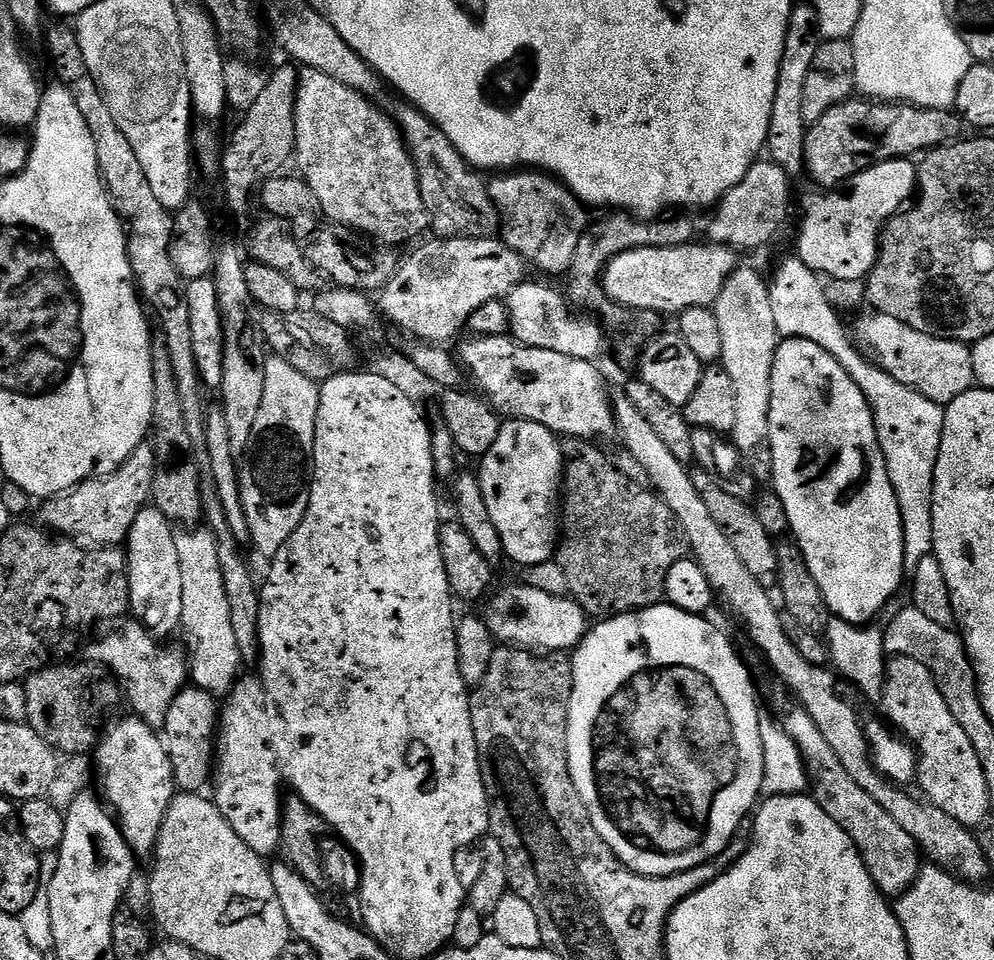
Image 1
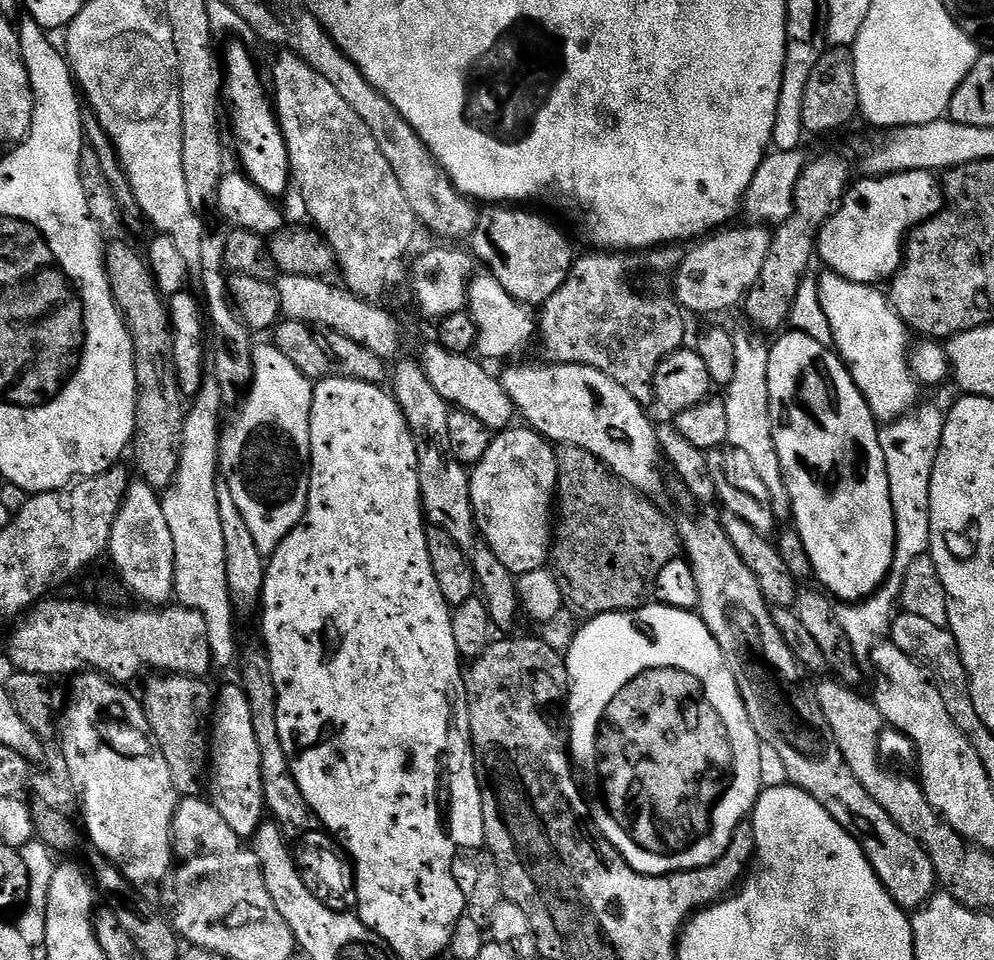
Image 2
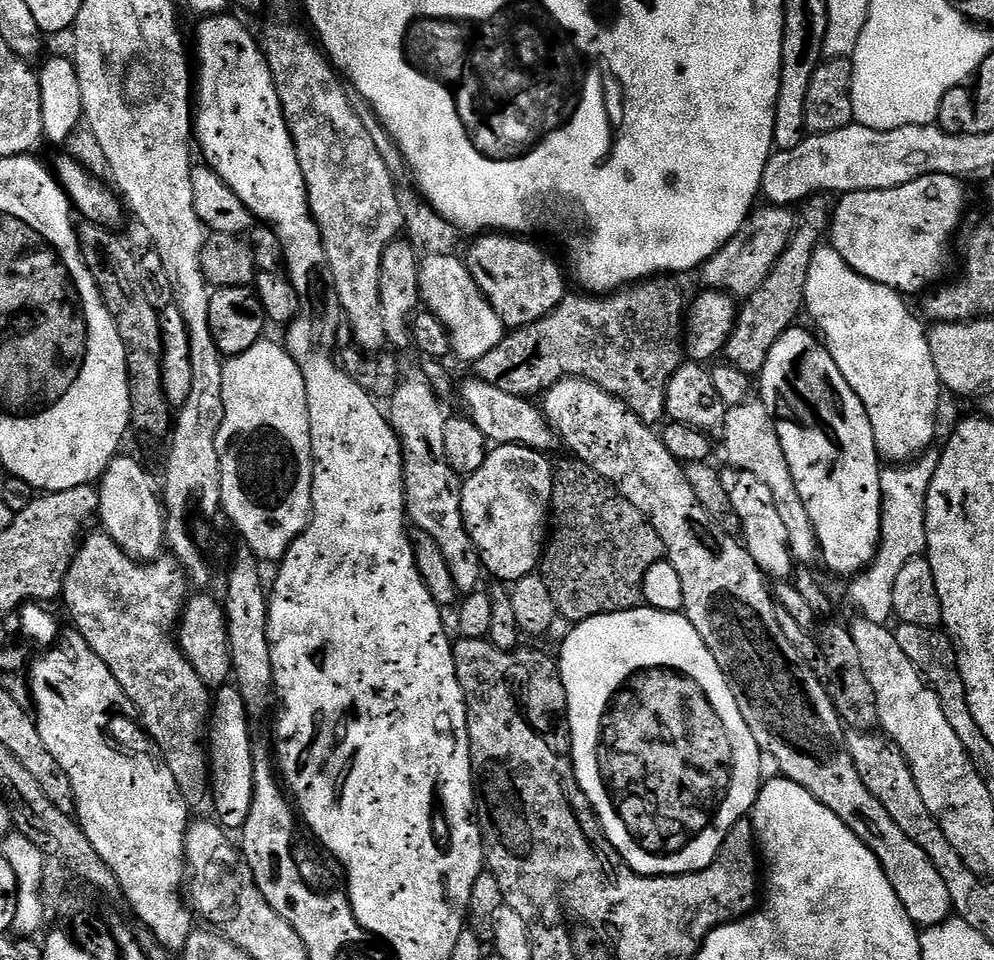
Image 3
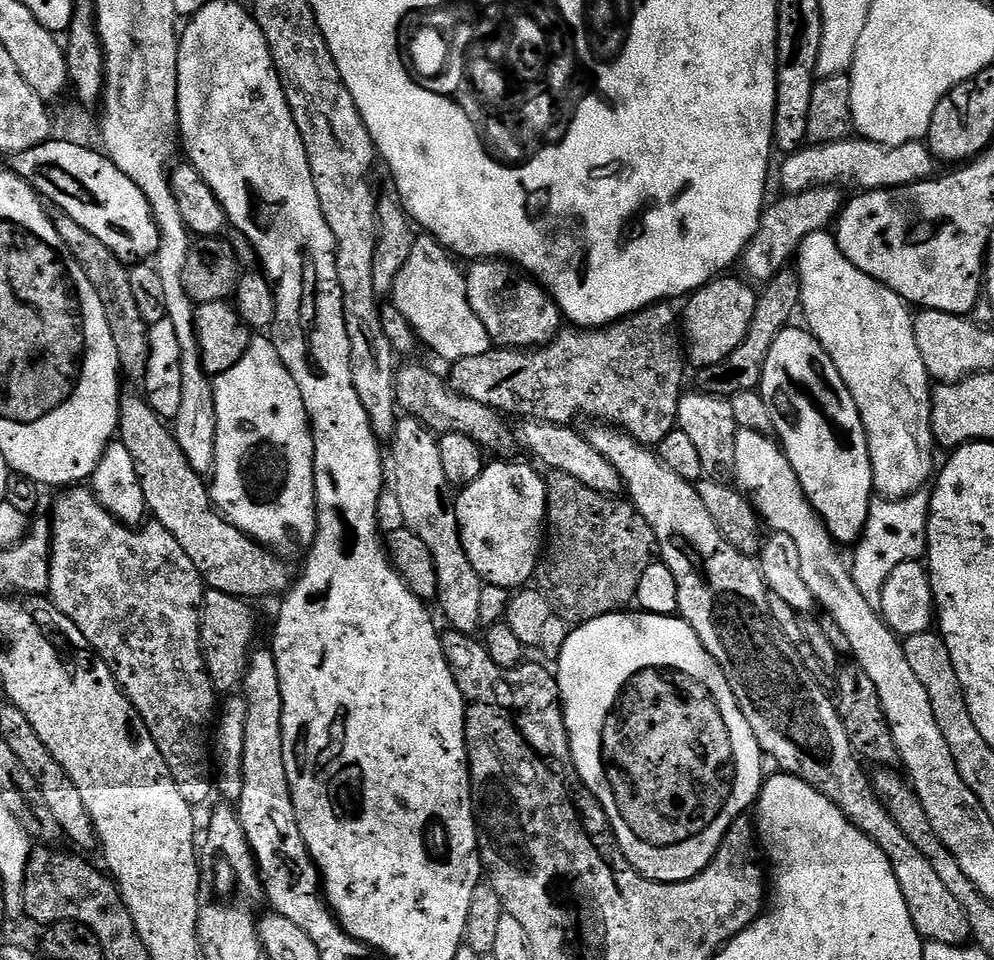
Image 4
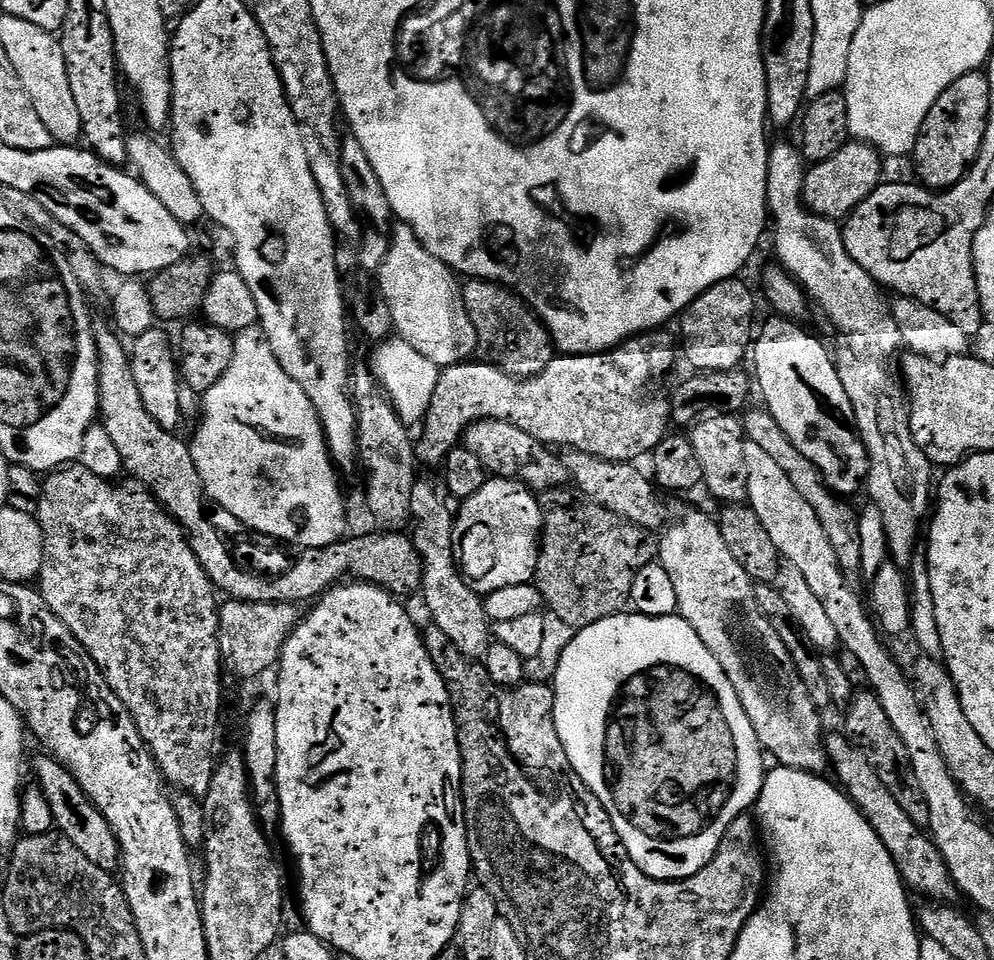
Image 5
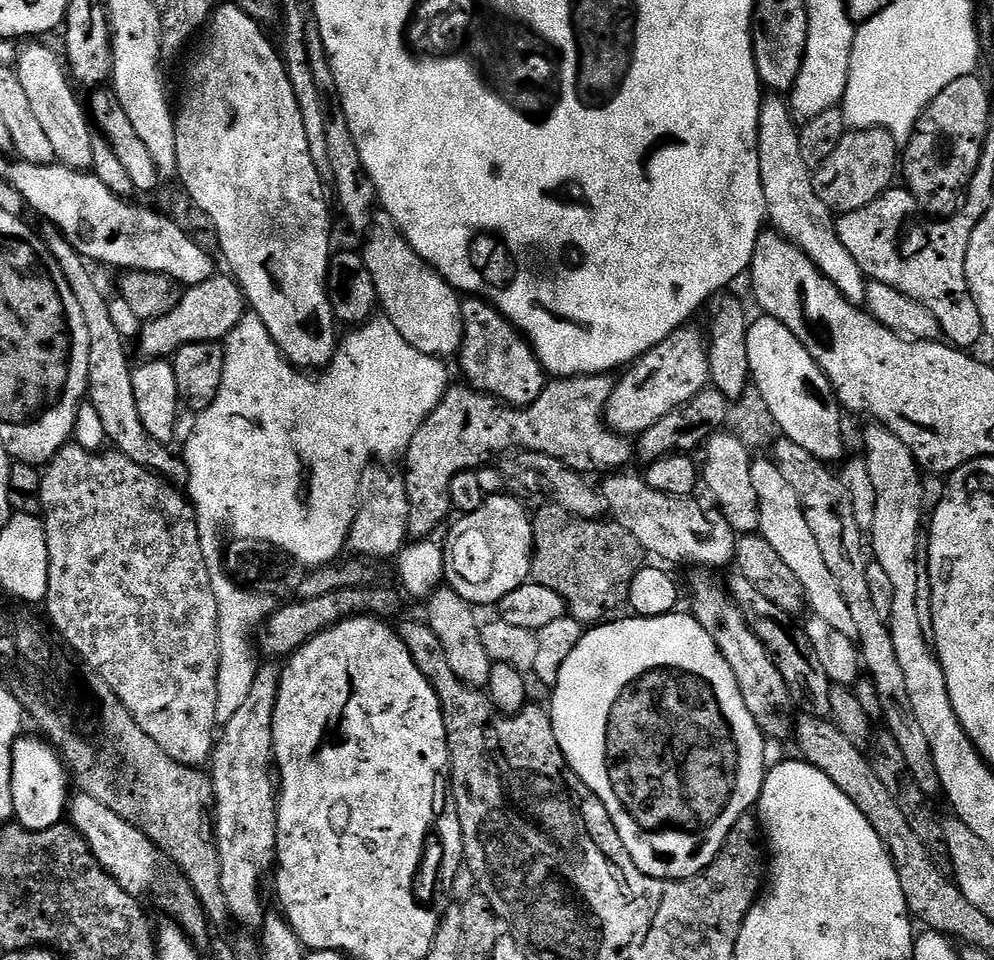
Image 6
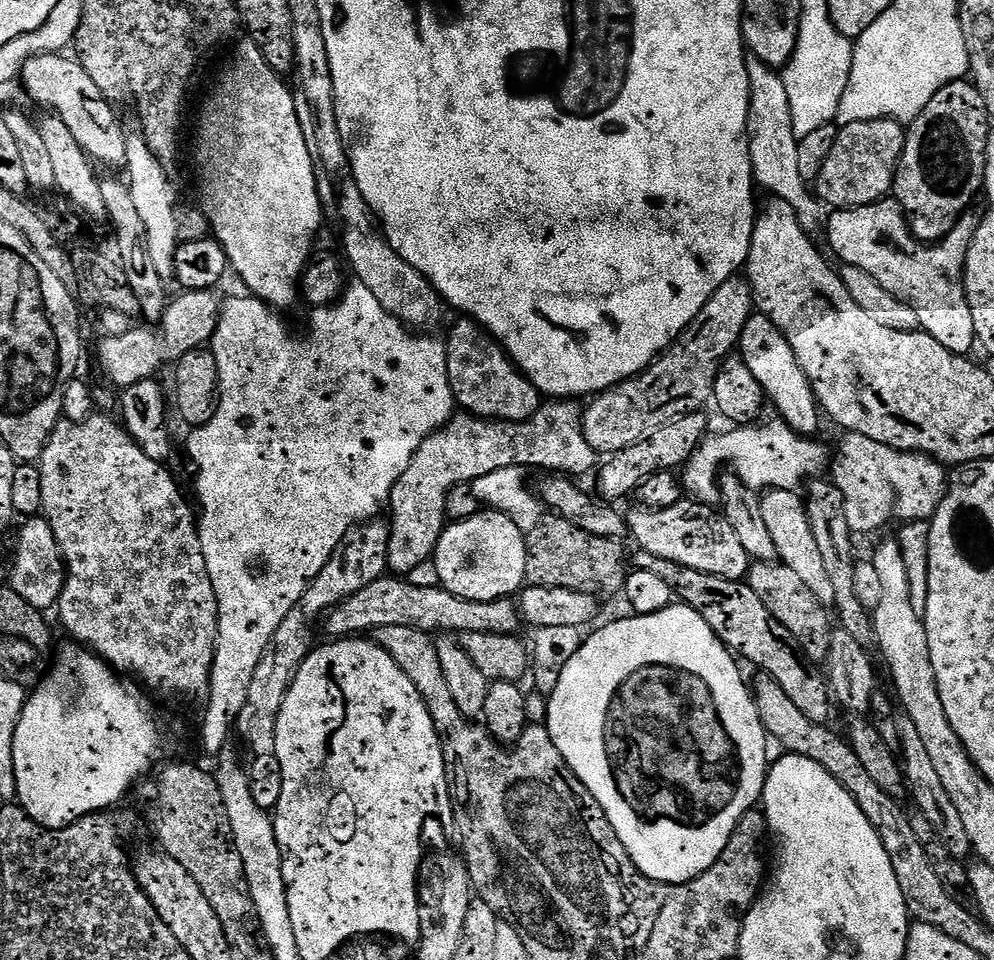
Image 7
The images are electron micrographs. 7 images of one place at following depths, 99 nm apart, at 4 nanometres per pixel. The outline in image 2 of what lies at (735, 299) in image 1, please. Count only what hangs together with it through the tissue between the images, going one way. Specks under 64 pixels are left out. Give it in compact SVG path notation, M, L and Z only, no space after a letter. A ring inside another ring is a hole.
M736 336L734 346L734 382L726 386L722 399L726 406L726 427L730 429L728 444L742 450L745 457L754 462L754 467L769 490L770 507L777 517L789 515L788 491L780 469L778 450L772 437L772 415L770 414L770 386L768 385L769 345L756 336Z

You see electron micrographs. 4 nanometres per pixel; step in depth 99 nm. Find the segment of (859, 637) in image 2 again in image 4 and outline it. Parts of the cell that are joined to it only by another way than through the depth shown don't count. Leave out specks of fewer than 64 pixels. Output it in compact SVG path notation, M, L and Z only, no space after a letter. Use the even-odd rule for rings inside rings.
M921 490L911 492L908 496L873 495L868 507L868 517L864 533L854 545L856 553L850 556L850 567L854 586L862 590L862 598L870 602L877 610L882 606L882 586L886 586L886 578L903 560L920 558L928 550L928 511L932 505L931 495Z

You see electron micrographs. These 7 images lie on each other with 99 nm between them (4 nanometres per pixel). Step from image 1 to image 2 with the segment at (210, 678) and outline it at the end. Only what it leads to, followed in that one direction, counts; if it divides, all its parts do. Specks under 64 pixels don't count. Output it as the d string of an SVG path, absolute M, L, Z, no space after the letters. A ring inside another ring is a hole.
M205 375L198 394L191 401L190 407L184 414L182 458L180 459L178 474L172 485L163 489L160 502L162 514L166 514L166 523L170 526L170 535L174 538L175 599L183 607L198 610L198 614L202 614L202 618L206 618L206 630L210 633L212 662L217 669L228 668L231 664L233 667L238 660L236 628L232 625L234 609L228 583L226 582L226 542L222 539L222 518L218 515L218 481L221 479L220 438L222 435L220 411L225 411L225 408L219 381L216 380L215 375Z

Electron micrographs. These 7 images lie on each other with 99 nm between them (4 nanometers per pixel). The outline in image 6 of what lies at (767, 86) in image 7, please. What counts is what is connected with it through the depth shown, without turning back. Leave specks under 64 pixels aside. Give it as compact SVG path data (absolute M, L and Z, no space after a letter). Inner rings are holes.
M776 94L765 95L760 101L758 162L764 207L771 227L796 244L820 273L838 286L840 293L850 303L863 305L866 274L858 262L854 262L850 250L842 246L836 233L833 213L815 196L812 172L806 162L802 162L797 121L792 115L789 101Z

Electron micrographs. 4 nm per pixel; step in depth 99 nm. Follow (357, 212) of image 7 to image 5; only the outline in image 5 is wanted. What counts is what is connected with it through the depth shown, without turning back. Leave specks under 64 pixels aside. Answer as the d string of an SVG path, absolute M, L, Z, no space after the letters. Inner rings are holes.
M397 223L393 227L390 250L380 267L378 283L382 298L386 298L386 306L390 306L390 318L395 335L410 342L410 346L414 346L418 354L430 358L430 362L437 364L441 370L471 361L477 355L474 322L470 322L470 314L466 314L464 289L457 273L448 268L446 262L438 262L438 258L434 258L434 254L430 254L430 250L426 250L426 246L418 242L410 225Z

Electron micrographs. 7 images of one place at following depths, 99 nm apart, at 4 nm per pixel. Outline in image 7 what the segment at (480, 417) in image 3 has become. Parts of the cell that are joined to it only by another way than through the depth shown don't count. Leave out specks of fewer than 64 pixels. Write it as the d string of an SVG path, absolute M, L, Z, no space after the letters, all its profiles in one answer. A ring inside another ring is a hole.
M685 498L674 506L659 510L637 507L637 512L629 511L626 516L631 539L640 543L639 551L666 558L666 562L678 562L682 566L690 566L690 570L702 570L727 580L743 581L748 574L750 557L742 542L738 542L738 534L734 534L728 519L708 504L711 503Z

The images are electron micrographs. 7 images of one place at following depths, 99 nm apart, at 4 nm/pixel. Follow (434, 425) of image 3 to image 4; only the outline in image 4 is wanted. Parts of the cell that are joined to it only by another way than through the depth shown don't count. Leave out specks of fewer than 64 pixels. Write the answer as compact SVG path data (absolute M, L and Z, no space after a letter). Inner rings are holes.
M411 415L397 419L390 437L390 476L396 479L396 508L400 511L403 527L409 528L434 554L434 568L438 570L438 594L436 600L455 631L476 634L482 625L478 618L478 605L485 583L478 570L470 566L466 550L462 546L460 527L456 517L454 488L449 484L442 461L438 455L438 436L422 421Z

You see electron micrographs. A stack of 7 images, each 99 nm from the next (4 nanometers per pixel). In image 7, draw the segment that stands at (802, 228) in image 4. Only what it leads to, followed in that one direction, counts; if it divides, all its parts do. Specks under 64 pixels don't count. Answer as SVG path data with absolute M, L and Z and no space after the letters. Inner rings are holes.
M863 120L850 122L837 131L836 141L820 171L820 177L814 181L815 191L820 191L819 199L833 204L833 209L866 208L876 205L891 193L892 183L896 180L896 167L904 153L906 128L899 120Z

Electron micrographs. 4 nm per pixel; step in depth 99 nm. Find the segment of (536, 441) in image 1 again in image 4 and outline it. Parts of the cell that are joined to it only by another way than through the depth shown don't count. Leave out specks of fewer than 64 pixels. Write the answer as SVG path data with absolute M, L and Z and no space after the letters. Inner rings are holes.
M496 458L485 463L482 474L474 482L463 485L455 497L456 517L460 527L462 546L470 566L478 570L485 584L520 590L535 577L546 544L546 513L548 511L548 485L528 464L516 458Z

